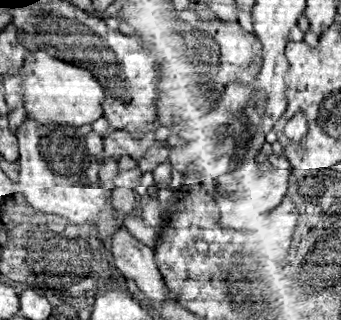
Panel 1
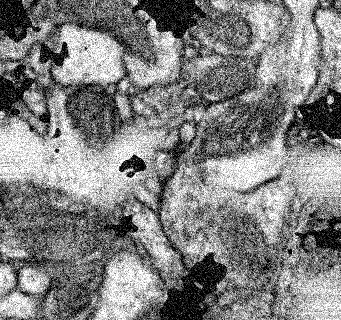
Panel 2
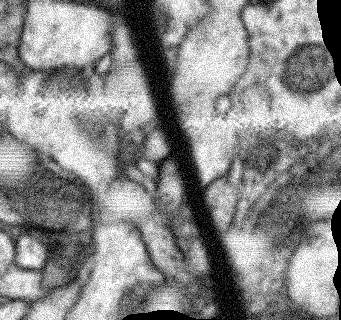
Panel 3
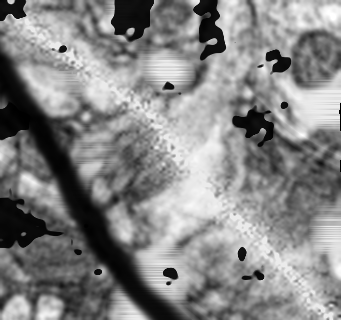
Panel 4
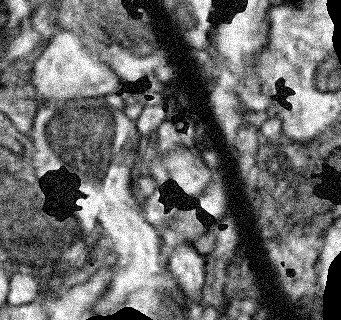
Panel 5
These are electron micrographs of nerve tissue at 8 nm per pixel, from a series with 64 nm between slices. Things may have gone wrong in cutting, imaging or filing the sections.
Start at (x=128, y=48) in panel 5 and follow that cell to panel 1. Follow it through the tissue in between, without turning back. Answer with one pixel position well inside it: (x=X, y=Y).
(x=129, y=76)

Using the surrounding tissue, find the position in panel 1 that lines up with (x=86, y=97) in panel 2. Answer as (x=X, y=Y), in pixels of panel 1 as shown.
(x=58, y=139)

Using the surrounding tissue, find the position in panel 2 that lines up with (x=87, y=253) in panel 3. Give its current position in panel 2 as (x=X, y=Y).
(x=98, y=281)

